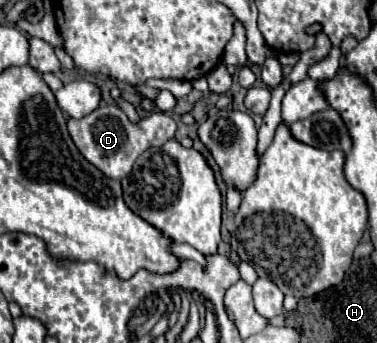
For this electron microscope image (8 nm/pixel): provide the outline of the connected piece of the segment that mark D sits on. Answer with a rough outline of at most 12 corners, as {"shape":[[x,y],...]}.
{"shape":[[118,105],[68,119],[78,151],[122,179],[176,133],[152,111],[130,123]]}

